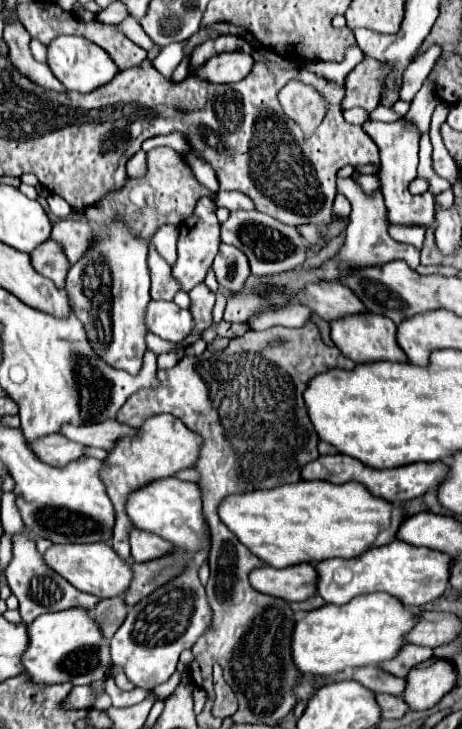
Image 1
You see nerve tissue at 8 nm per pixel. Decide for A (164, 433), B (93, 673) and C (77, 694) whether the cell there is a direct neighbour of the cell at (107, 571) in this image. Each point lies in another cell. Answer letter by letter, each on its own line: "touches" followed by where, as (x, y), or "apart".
A: touches (118, 554)
B: apart
C: apart

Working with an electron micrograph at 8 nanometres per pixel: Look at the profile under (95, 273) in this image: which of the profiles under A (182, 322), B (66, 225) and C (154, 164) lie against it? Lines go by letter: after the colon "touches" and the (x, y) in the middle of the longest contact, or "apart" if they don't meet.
A: touches (144, 316)
B: touches (84, 250)
C: touches (128, 225)

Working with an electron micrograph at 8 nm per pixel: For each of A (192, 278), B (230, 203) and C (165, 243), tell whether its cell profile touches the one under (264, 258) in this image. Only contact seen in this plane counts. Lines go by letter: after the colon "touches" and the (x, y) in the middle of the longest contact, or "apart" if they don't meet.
A: touches (220, 233)
B: touches (243, 210)
C: apart

